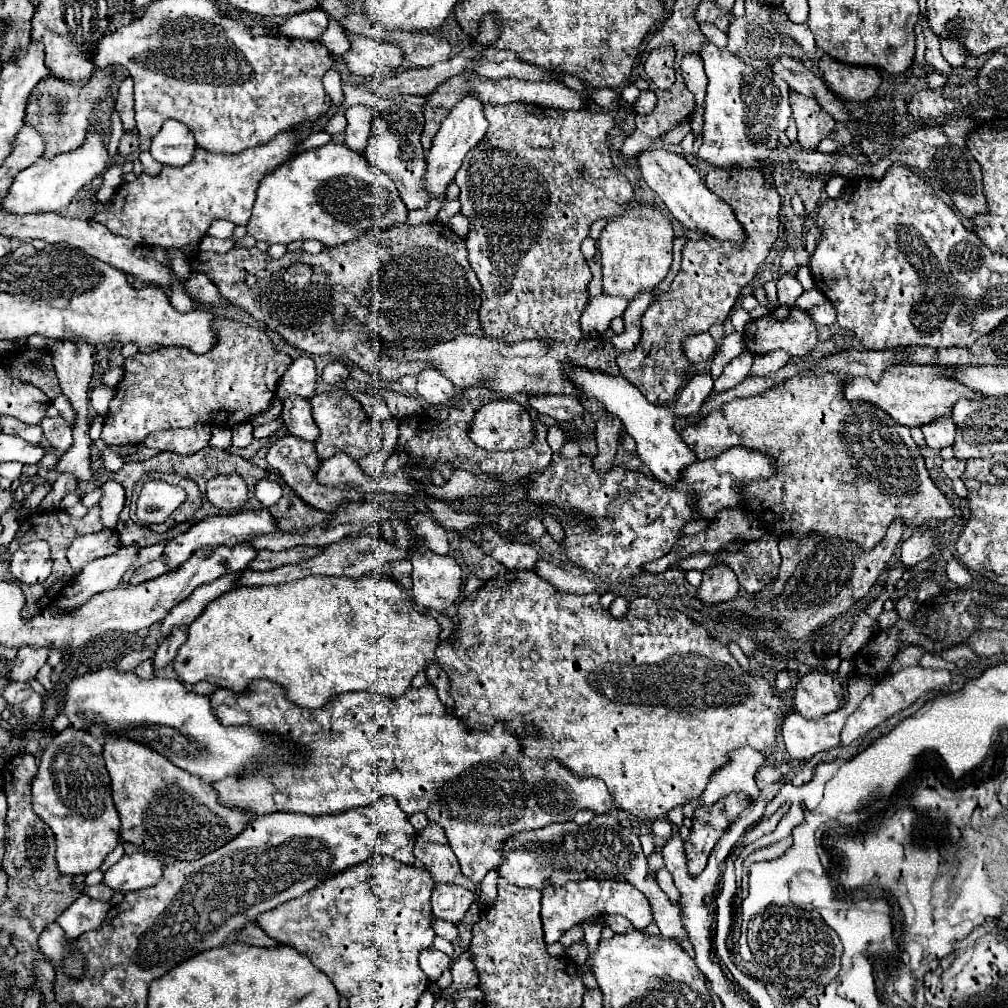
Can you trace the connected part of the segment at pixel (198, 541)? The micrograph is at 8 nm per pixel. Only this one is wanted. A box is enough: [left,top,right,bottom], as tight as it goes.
[164,510,278,570]

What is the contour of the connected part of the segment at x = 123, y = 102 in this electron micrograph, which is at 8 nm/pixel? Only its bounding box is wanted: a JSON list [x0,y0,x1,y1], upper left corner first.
[116,78,136,132]

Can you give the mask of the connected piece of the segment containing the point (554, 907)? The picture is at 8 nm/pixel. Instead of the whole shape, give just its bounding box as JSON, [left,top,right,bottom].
[542,878,654,944]

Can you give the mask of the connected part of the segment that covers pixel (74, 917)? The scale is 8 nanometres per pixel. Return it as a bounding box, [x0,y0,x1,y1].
[58,894,110,938]

